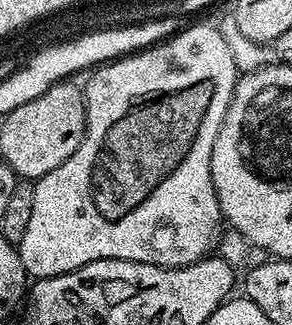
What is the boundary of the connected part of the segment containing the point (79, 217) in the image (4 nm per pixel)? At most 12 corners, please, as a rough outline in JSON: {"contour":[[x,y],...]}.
{"contour":[[218,28],[84,84],[17,252],[186,267],[221,239]]}

